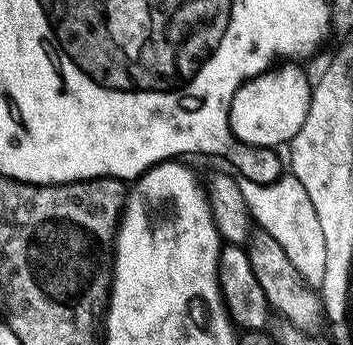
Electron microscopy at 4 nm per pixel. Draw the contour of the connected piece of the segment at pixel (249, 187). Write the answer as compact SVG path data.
M285 174L274 184L241 180L240 185L252 223L267 230L271 238L279 241L279 246L283 246L287 258L291 258L295 270L303 274L308 284L320 286L323 274L326 273L326 241L323 238L322 227L319 226L318 215L315 214L315 205L302 183L293 175Z

